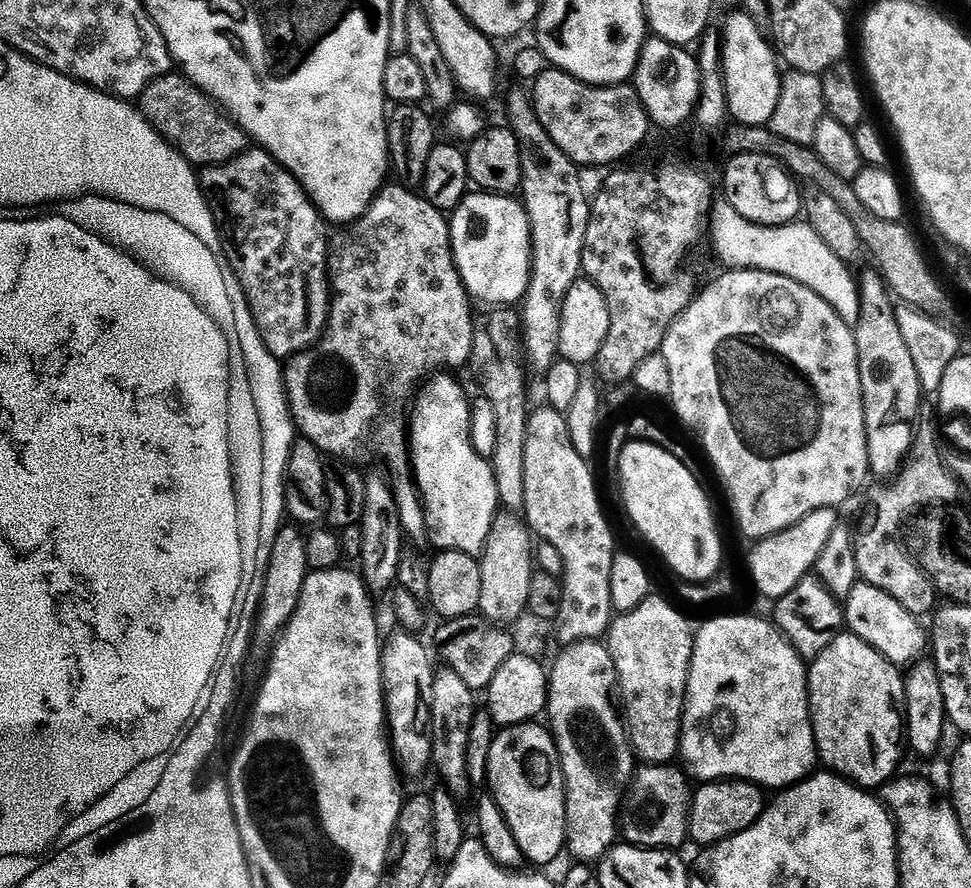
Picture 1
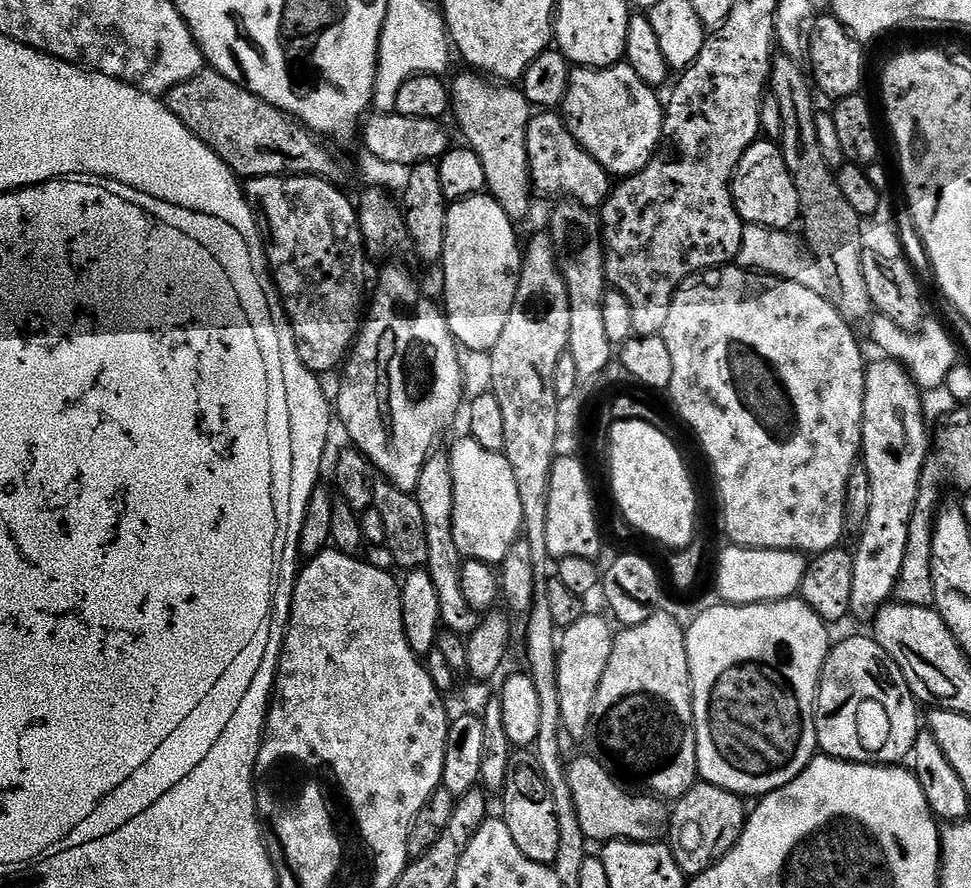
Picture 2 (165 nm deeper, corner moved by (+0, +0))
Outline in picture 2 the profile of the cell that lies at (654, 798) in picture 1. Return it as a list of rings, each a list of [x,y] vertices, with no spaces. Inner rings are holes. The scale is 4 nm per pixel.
[[[593,755],[593,756],[594,757],[580,756],[577,758],[576,761],[573,762],[573,764],[571,761],[571,763],[569,763],[567,765],[568,782],[569,782],[569,786],[570,786],[570,793],[573,795],[574,809],[577,810],[578,823],[582,828],[582,834],[585,835],[586,840],[588,842],[594,842],[594,840],[633,840],[633,842],[636,843],[636,846],[644,846],[644,845],[640,845],[640,844],[652,844],[653,843],[652,845],[655,845],[657,842],[660,842],[660,841],[655,842],[655,840],[660,840],[663,838],[663,836],[665,839],[665,837],[667,837],[670,832],[669,805],[667,805],[667,806],[664,805],[662,801],[655,800],[655,798],[652,796],[635,796],[634,793],[627,792],[627,790],[624,789],[623,786],[620,785],[619,782],[616,781],[615,778],[611,776],[611,774],[613,775],[613,773],[611,771],[609,771],[609,769],[607,767],[605,767],[606,769],[604,769],[603,766],[599,764],[599,762],[601,763],[601,761],[599,759],[597,759],[597,757],[595,755]]]

